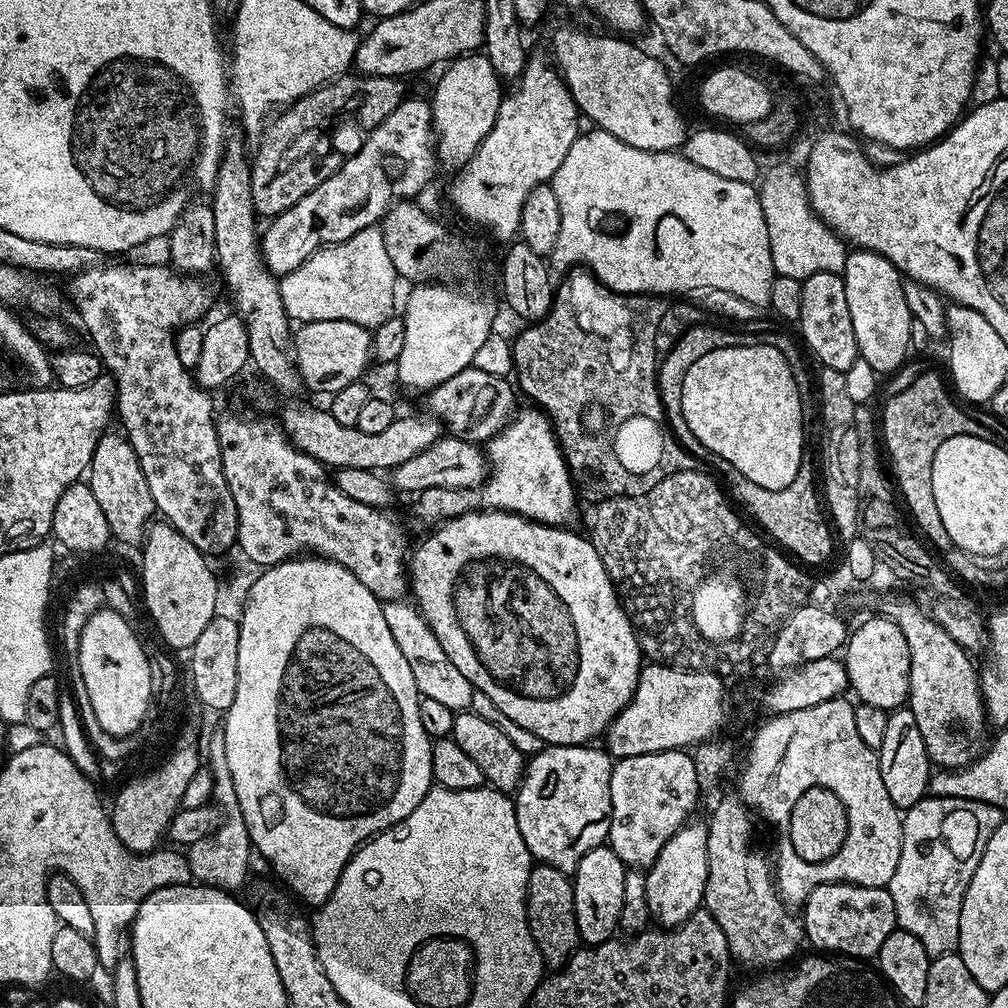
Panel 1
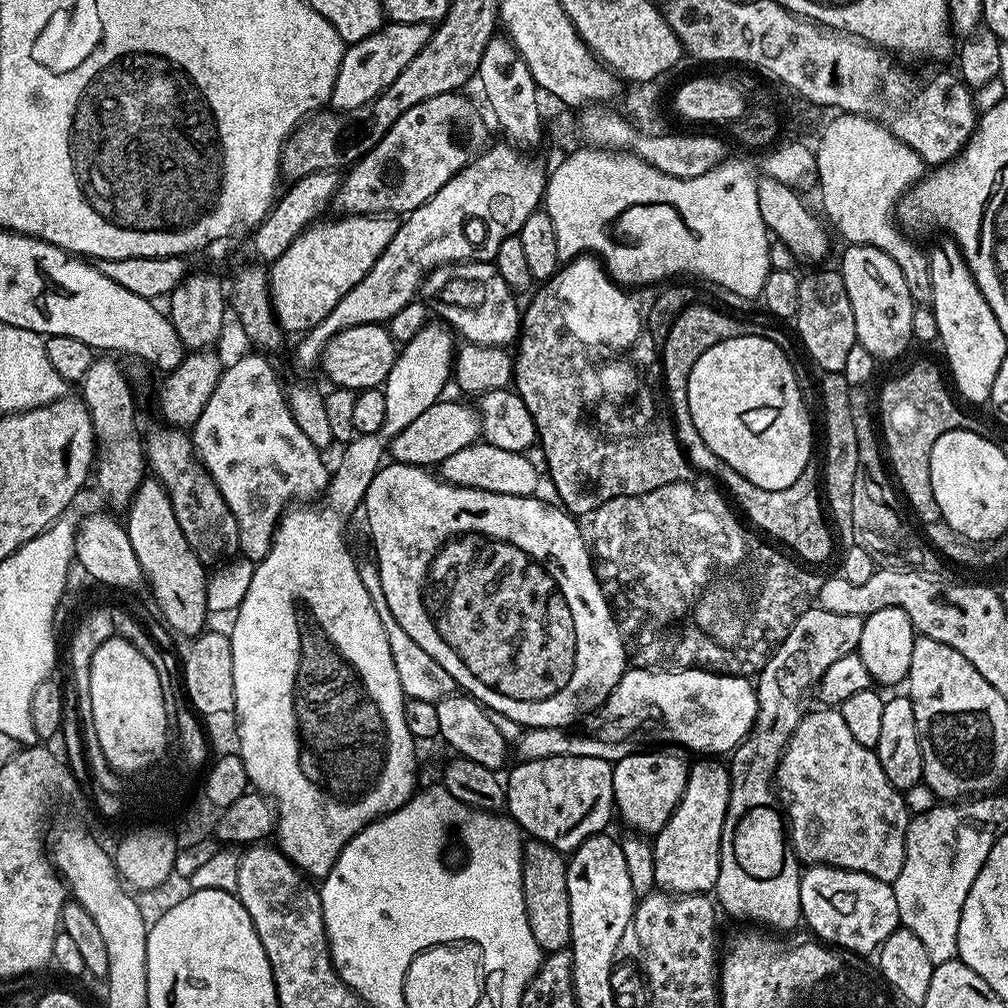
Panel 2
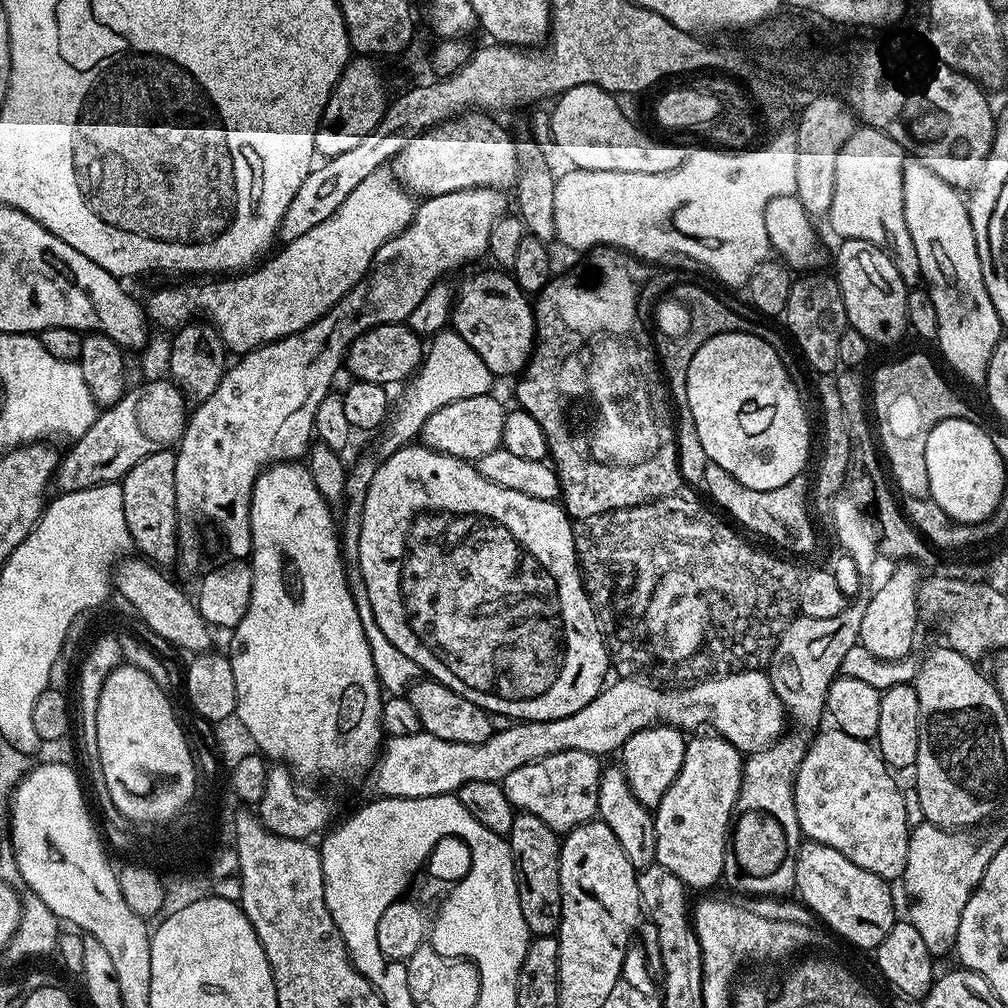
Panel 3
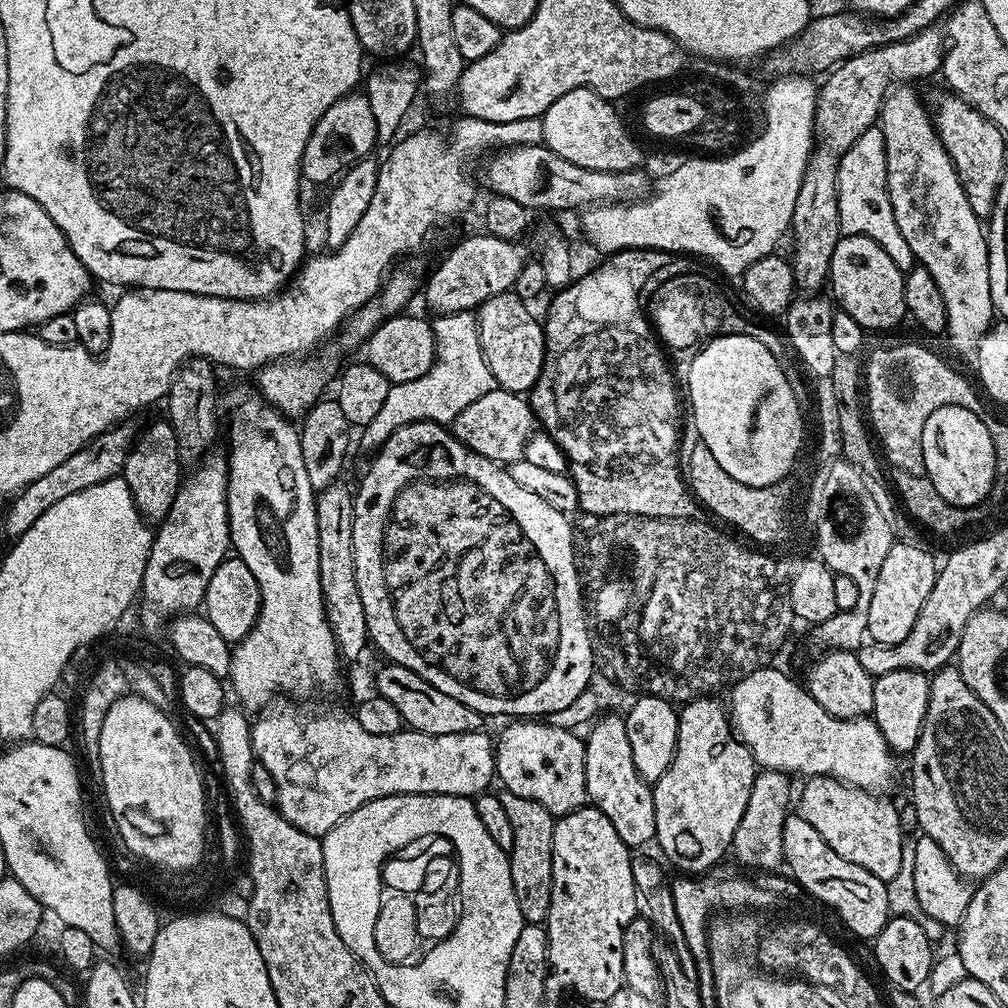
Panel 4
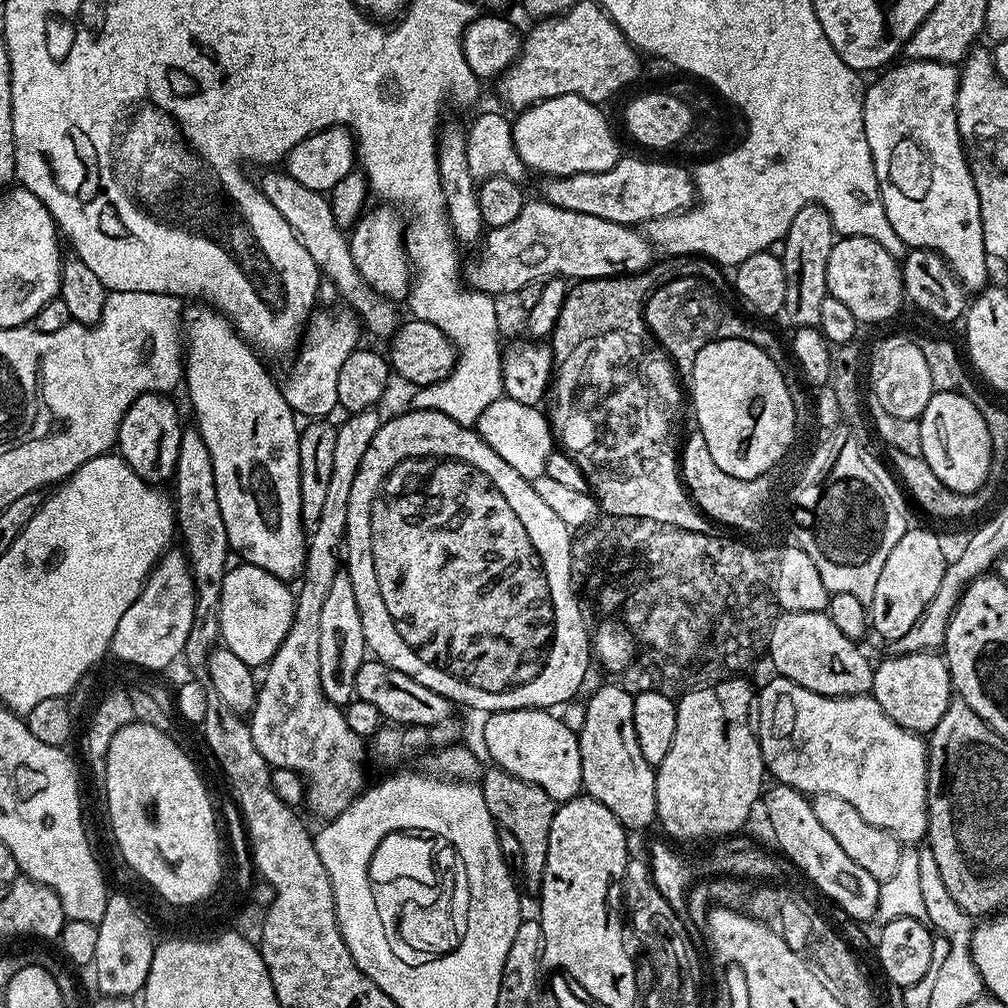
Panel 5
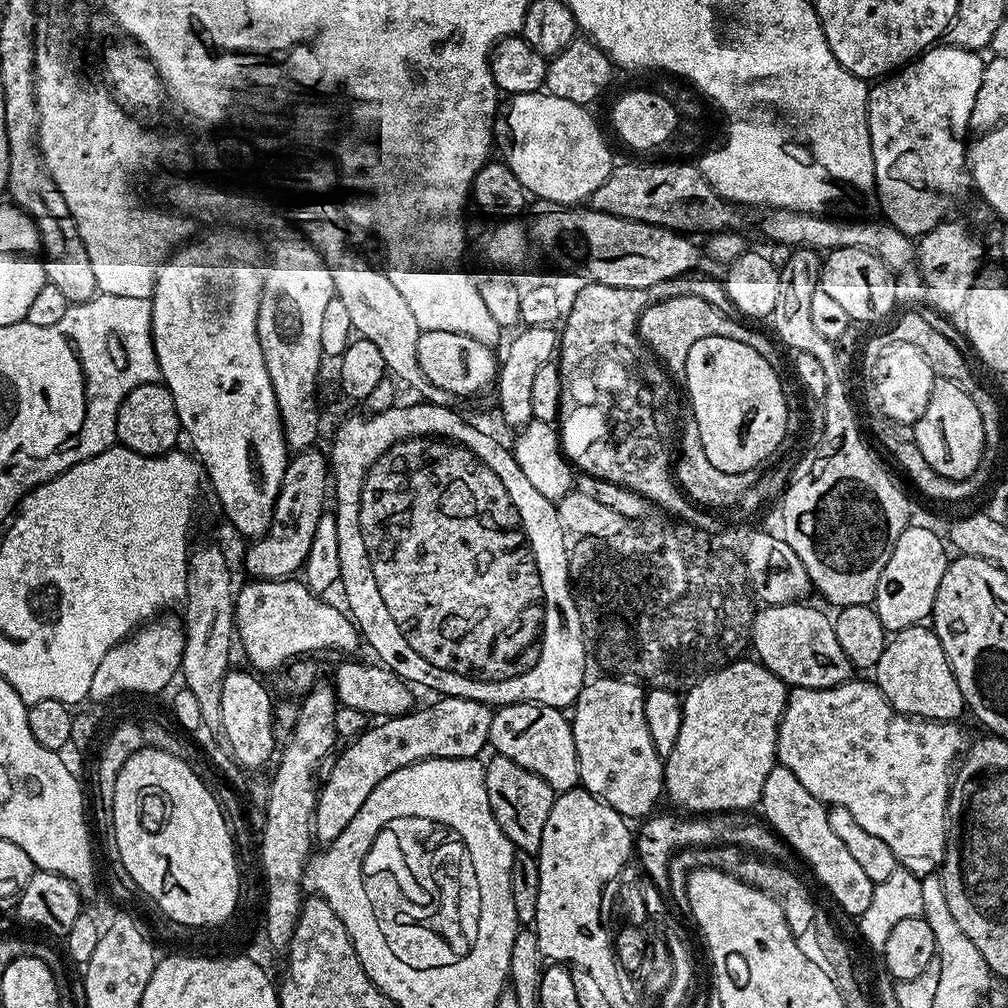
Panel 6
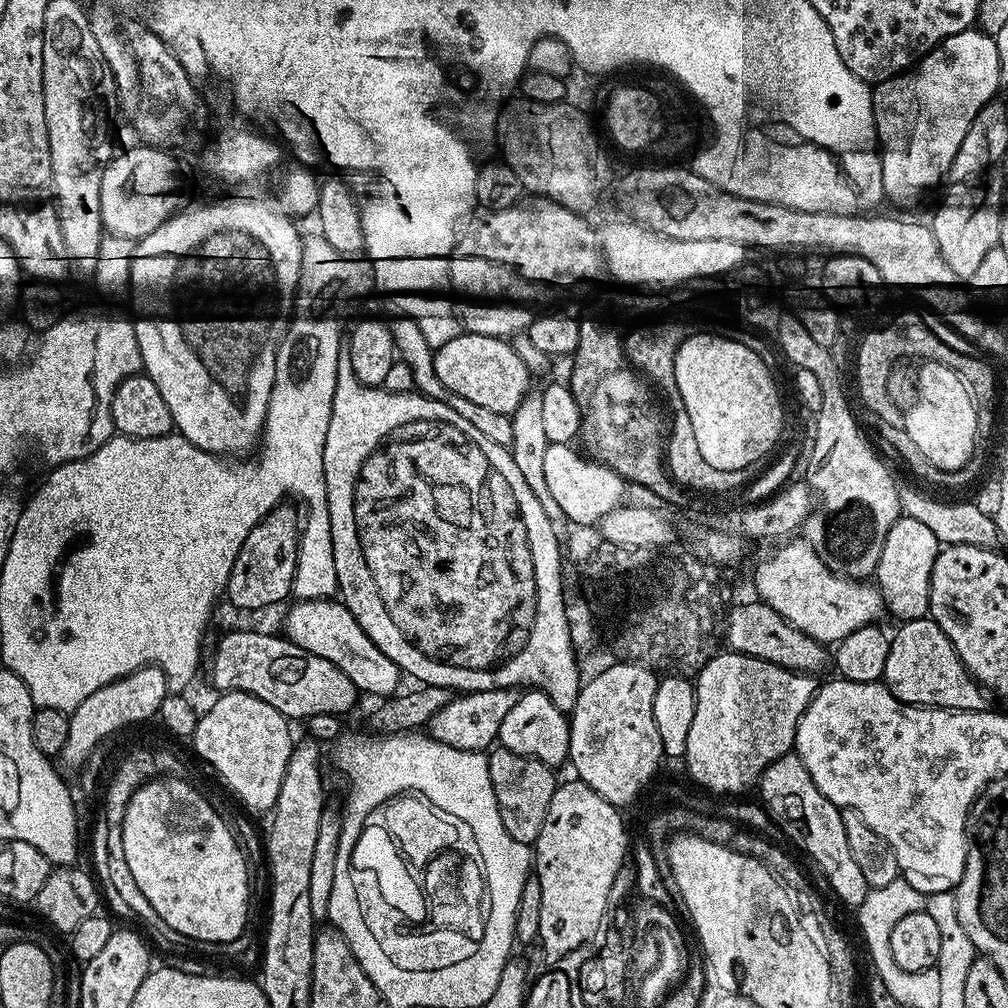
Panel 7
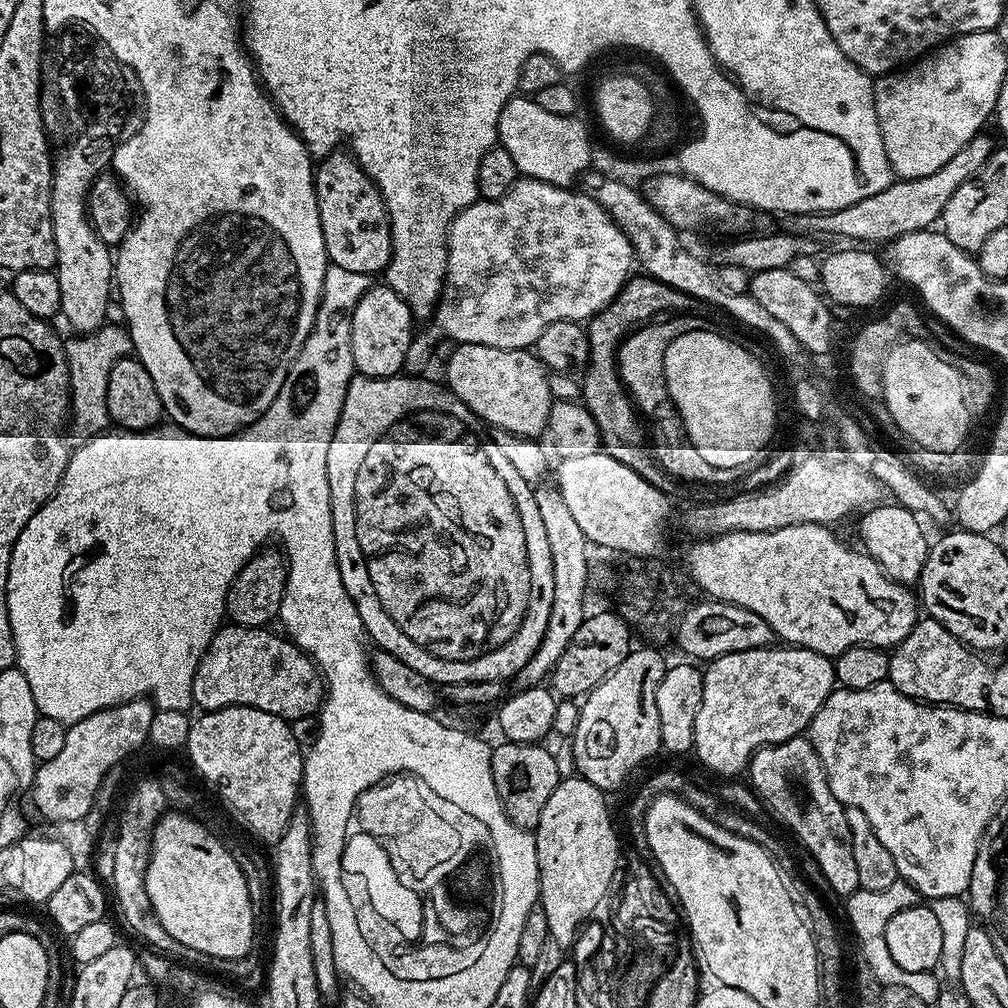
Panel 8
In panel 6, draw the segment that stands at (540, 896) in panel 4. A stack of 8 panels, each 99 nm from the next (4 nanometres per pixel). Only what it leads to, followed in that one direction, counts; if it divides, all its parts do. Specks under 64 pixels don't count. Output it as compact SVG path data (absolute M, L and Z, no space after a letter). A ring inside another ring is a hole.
M492 754L484 764L486 794L490 798L490 810L506 838L510 838L513 849L539 853L542 846L542 830L546 830L546 818L554 806L557 793L538 774L518 766L510 758Z

